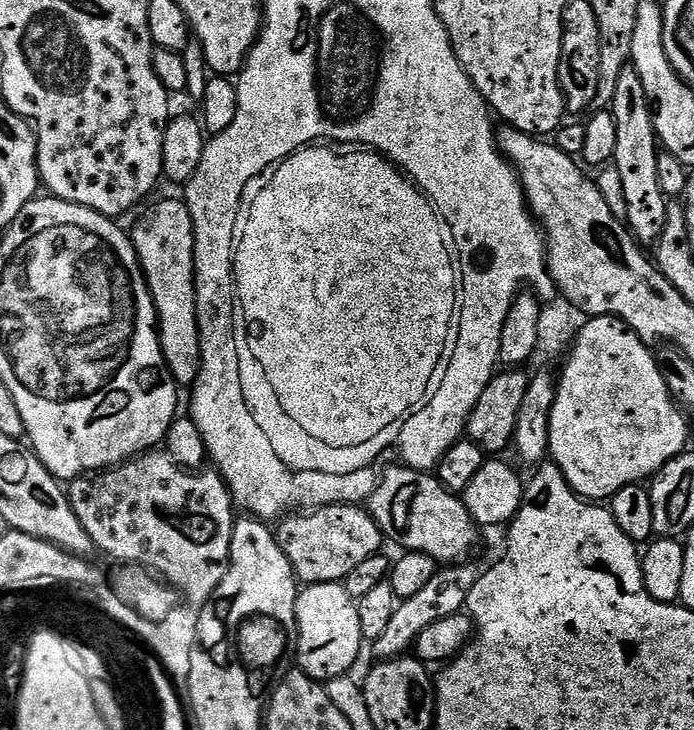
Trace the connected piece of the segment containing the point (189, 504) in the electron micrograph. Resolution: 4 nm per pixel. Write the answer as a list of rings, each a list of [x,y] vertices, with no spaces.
[[[148,450],[107,470],[81,474],[67,485],[66,491],[82,530],[86,530],[97,549],[120,560],[116,562],[139,562],[195,606],[203,606],[215,595],[228,569],[234,523],[232,495],[219,472],[181,468],[163,451]]]

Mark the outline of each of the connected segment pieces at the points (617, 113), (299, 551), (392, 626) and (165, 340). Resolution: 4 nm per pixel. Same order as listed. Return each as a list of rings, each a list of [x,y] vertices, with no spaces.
[[[627,66],[620,73],[610,111],[614,118],[614,130],[618,130],[614,167],[622,178],[622,190],[626,194],[628,231],[635,236],[637,244],[652,246],[666,226],[670,200],[662,186],[658,186],[658,158],[662,152],[646,102],[646,90],[642,90],[642,78],[638,78],[635,68]]]
[[[328,504],[325,508],[288,514],[279,521],[280,548],[301,585],[335,584],[343,582],[366,558],[381,551],[380,543],[386,537],[374,518],[363,507],[354,504]]]
[[[457,562],[441,567],[430,578],[430,582],[426,582],[426,586],[418,590],[418,594],[410,594],[410,598],[397,603],[390,622],[387,623],[382,635],[377,640],[371,641],[370,648],[373,648],[378,654],[377,657],[380,658],[403,657],[407,653],[404,651],[407,648],[409,651],[415,645],[418,634],[422,634],[422,630],[426,630],[430,622],[450,618],[467,605],[468,595],[477,575],[478,568],[475,568],[472,562]]]
[[[183,199],[160,200],[157,204],[149,203],[140,221],[130,231],[132,248],[136,252],[136,263],[144,273],[144,283],[152,295],[154,324],[160,334],[160,355],[169,377],[177,380],[177,385],[195,384],[200,369],[200,319],[196,317],[196,267],[194,266],[194,240],[192,219],[188,205]]]

